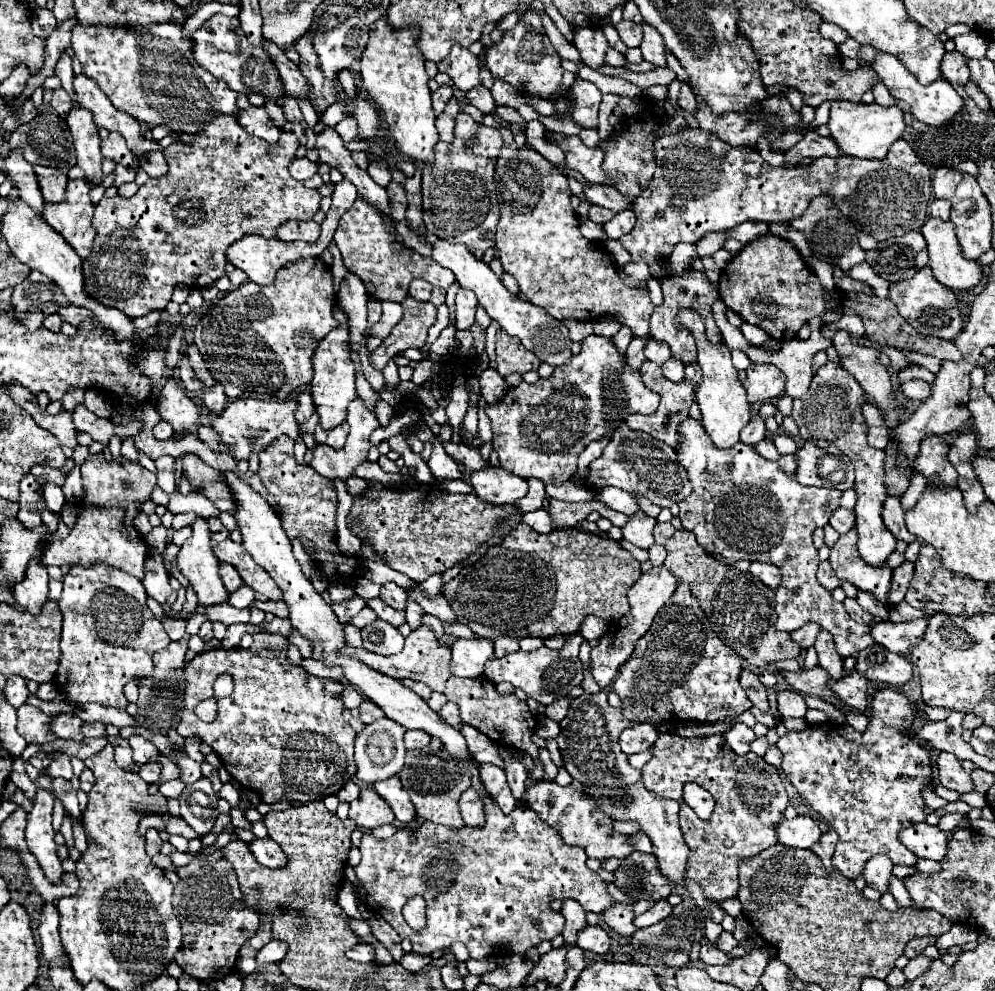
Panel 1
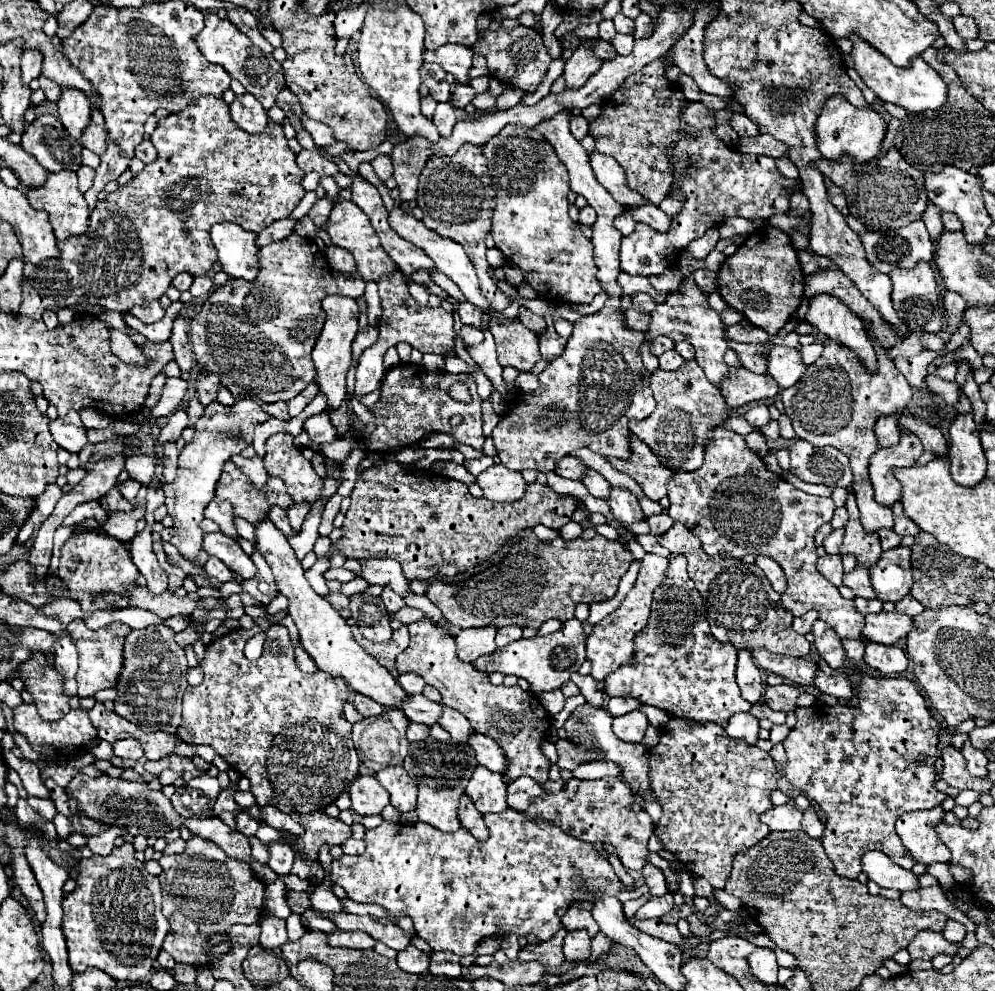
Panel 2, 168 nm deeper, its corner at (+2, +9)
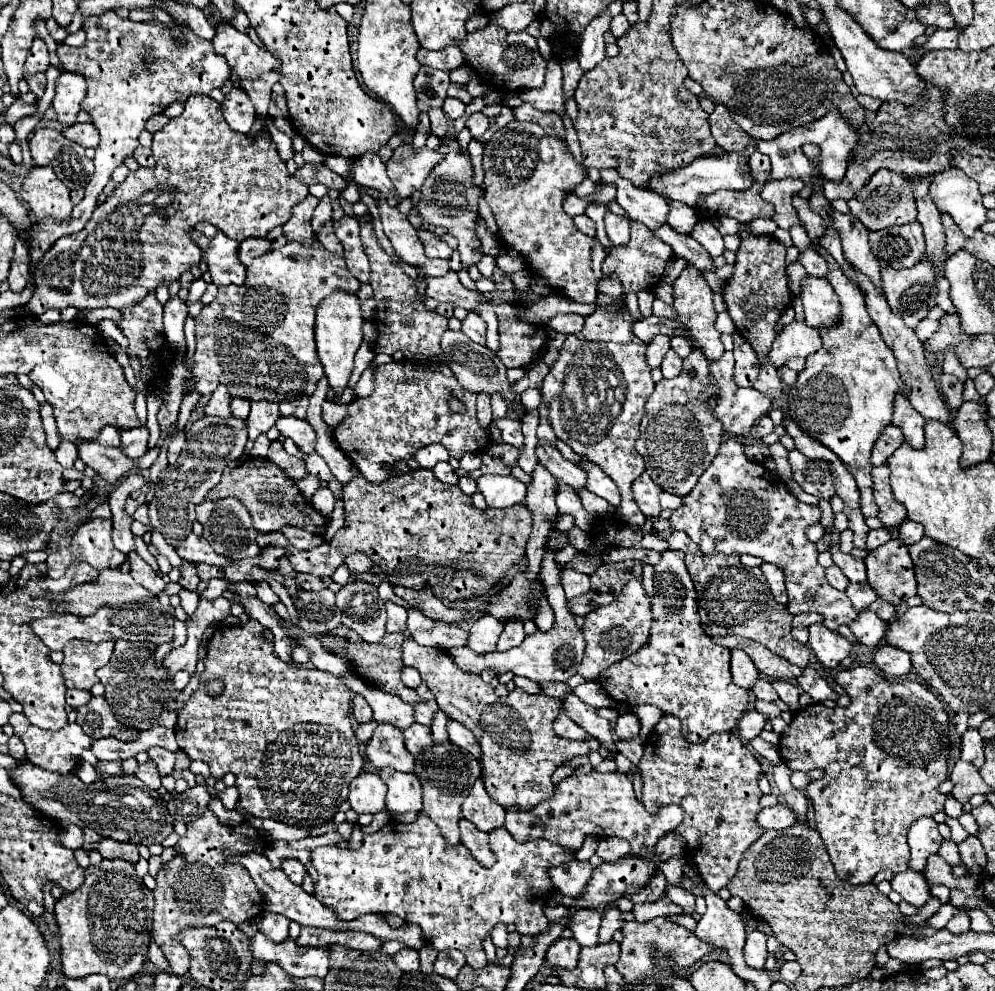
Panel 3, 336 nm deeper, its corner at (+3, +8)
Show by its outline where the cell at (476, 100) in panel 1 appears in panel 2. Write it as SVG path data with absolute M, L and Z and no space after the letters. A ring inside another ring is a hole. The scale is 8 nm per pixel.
M459 84L459 86L455 86L455 88L451 88L451 104L455 106L455 108L465 108L471 100L473 100L473 96L475 96L475 90L469 86L469 84Z

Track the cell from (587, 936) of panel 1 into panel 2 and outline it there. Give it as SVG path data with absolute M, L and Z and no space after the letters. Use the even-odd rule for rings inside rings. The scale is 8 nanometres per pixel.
M575 930L575 932L567 932L565 940L563 940L563 954L567 962L581 962L589 958L589 944L591 938L585 930Z

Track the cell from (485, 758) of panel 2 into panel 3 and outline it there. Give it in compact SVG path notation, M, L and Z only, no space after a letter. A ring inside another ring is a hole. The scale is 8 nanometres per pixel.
M448 721L448 735L450 735L452 743L456 743L458 747L464 747L466 751L470 751L476 759L482 757L482 749L480 749L478 741L474 739L474 733L468 727L464 727L462 723Z

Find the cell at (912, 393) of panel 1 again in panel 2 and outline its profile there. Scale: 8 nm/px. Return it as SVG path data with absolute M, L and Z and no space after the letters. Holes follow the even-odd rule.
M929 374L925 382L927 382L927 386L933 394L947 400L947 406L955 406L957 398L959 398L959 392L961 392L961 386L957 382L947 382L947 380L939 378L937 374Z

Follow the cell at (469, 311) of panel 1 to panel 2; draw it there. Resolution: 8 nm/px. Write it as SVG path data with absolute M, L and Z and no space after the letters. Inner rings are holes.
M461 302L457 310L459 310L459 316L461 316L461 322L463 322L463 324L473 326L473 328L481 328L481 316L483 316L485 312L477 310L477 306L473 306L473 304L469 304L469 302Z

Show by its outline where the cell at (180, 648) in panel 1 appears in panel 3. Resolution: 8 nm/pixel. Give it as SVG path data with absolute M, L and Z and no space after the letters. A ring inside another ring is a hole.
M116 641L112 659L106 667L102 667L96 675L100 683L106 689L104 699L112 707L112 713L116 719L128 727L134 727L138 731L150 729L154 725L164 725L174 729L176 727L176 705L166 705L166 701L172 697L174 683L168 679L166 667L158 667L154 661L156 645L148 641Z

